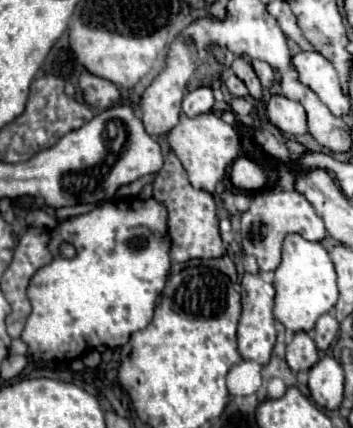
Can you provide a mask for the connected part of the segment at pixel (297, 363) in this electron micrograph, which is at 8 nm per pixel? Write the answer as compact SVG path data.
M306 332L294 334L294 340L286 348L286 362L294 372L308 372L318 362L318 348L314 346L314 340Z

